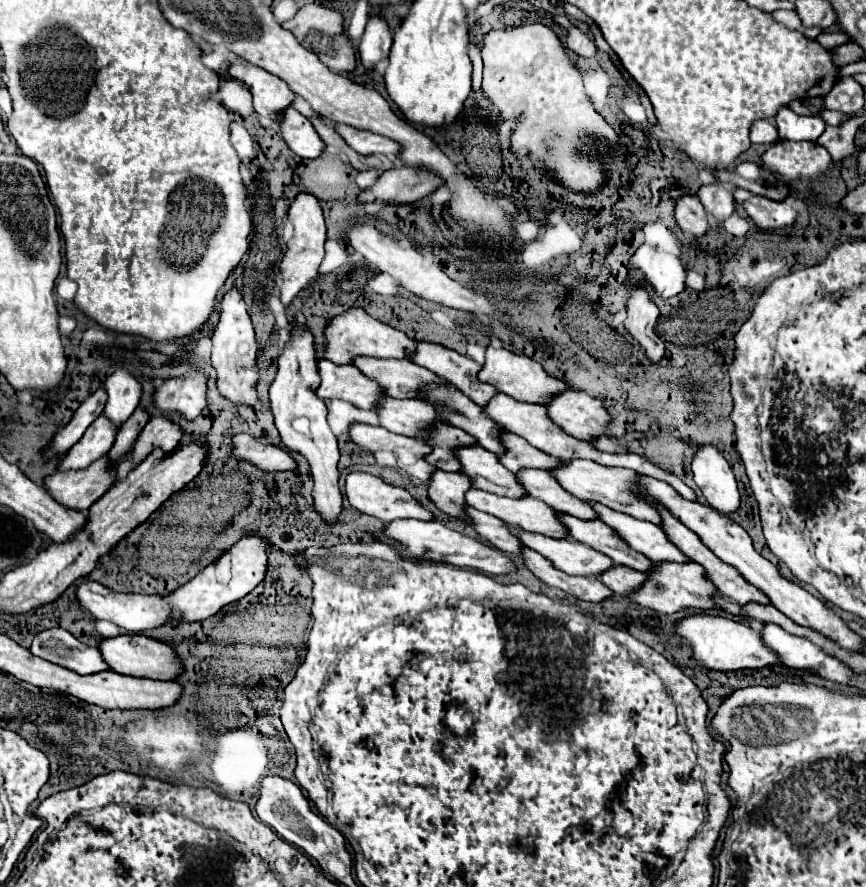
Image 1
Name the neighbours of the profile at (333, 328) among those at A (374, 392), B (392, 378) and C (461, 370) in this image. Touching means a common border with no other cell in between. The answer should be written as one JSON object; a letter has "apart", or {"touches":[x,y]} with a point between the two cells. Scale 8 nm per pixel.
{"A":{"touches":[334,362]},"B":{"touches":[376,357]},"C":{"touches":[410,350]}}

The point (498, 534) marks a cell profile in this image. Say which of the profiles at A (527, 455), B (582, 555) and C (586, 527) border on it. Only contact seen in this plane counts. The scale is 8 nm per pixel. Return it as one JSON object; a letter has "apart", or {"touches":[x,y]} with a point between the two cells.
{"A":"apart","B":{"touches":[514,535]},"C":"apart"}

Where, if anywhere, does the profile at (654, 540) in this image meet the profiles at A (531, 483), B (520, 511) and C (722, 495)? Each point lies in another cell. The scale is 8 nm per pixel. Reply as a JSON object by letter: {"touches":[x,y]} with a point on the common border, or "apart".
{"A":{"touches":[592,509]},"B":"apart","C":"apart"}

